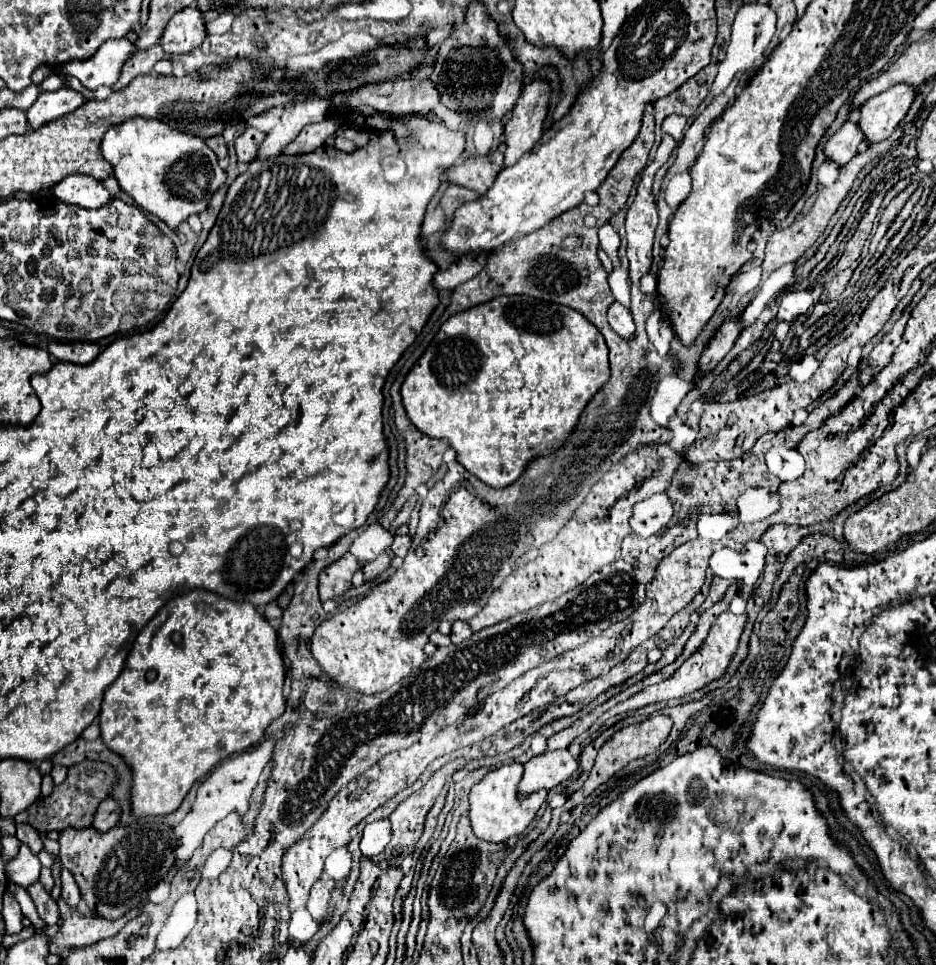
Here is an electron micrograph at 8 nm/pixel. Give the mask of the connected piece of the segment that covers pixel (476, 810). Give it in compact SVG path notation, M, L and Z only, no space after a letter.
M510 762L510 764L502 764L500 768L488 772L478 784L474 784L470 788L470 810L468 810L468 818L472 824L472 832L476 838L486 840L486 842L504 842L510 836L520 836L528 824L534 820L538 808L544 804L546 800L546 790L538 790L534 794L530 794L528 798L518 800L516 792L518 792L518 782L522 778L522 770L524 766L518 762Z

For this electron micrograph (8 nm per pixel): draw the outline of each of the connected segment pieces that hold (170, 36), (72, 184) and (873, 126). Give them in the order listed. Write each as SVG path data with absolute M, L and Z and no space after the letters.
M186 8L170 18L166 32L160 38L160 46L166 54L186 54L202 44L206 28L202 12L198 8Z
M74 174L70 178L64 178L62 182L54 184L50 188L50 192L60 202L74 204L80 208L100 208L100 206L108 204L108 200L112 198L100 180L94 180L94 178L82 176L82 174Z
M906 84L892 86L890 90L884 90L882 94L870 98L860 108L858 120L858 128L864 134L864 142L870 146L886 140L904 120L914 98L916 90L908 88Z

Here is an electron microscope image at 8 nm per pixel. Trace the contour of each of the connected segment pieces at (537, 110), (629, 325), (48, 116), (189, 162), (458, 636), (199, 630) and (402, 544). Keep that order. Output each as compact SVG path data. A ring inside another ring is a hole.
M536 80L522 88L504 124L504 166L514 166L542 136L550 100L550 86Z
M612 302L612 306L608 308L608 322L614 328L614 332L618 332L622 338L630 338L634 334L632 314L620 302Z
M60 88L56 92L40 92L36 102L26 110L28 126L32 130L38 130L42 124L80 108L84 102L86 98L72 88Z
M130 118L112 126L100 144L100 154L110 162L120 188L146 212L158 216L170 228L178 228L192 214L208 208L212 194L226 182L216 154L202 138L178 132L162 120Z
M454 622L452 624L452 632L450 632L450 638L452 638L452 642L454 644L460 644L462 640L466 640L466 638L470 638L472 636L472 630L470 630L470 626L466 624L466 622Z
M190 590L190 592L178 594L176 598L166 602L166 606L162 606L158 610L158 614L142 628L142 632L134 640L134 646L132 646L132 650L126 658L126 664L124 664L120 676L104 692L104 700L102 700L102 708L100 708L100 736L102 736L102 742L112 752L122 756L124 762L128 764L128 768L132 770L132 786L130 786L130 812L132 812L132 816L140 818L140 816L166 816L166 814L172 814L182 804L184 796L188 794L188 790L192 788L192 784L198 778L208 774L218 762L226 760L230 754L242 752L242 750L252 748L260 742L266 728L284 712L284 706L286 706L286 700L282 696L286 674L284 674L282 654L278 652L276 644L278 644L276 630L264 620L264 616L252 604L232 602L232 600L226 600L222 596L212 596L208 590ZM202 598L206 598L210 604L204 604ZM176 632L180 634L180 642L172 640L172 634L176 634Z
M394 536L394 542L392 542L390 548L392 548L392 552L396 556L404 558L406 552L408 552L408 548L410 548L410 536Z

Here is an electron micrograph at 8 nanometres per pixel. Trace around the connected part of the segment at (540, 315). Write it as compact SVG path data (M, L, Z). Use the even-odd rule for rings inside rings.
M498 296L484 304L472 306L470 310L450 316L440 326L440 330L432 338L432 342L426 346L420 360L412 366L412 370L404 378L400 394L402 394L404 408L410 414L410 422L414 422L414 426L418 426L418 430L422 430L424 434L430 434L430 438L444 438L458 452L458 462L468 472L472 472L474 476L478 476L482 482L486 482L492 488L504 488L504 486L512 484L524 472L524 468L528 466L528 462L534 456L554 452L570 436L570 432L578 424L578 416L582 414L582 410L586 408L590 398L606 384L608 378L610 378L608 348L604 344L604 338L598 332L598 328L592 322L588 322L580 312L576 312L568 306L562 306L562 304L554 304L554 302L546 302L546 300L538 300L538 298L530 298L530 296Z

